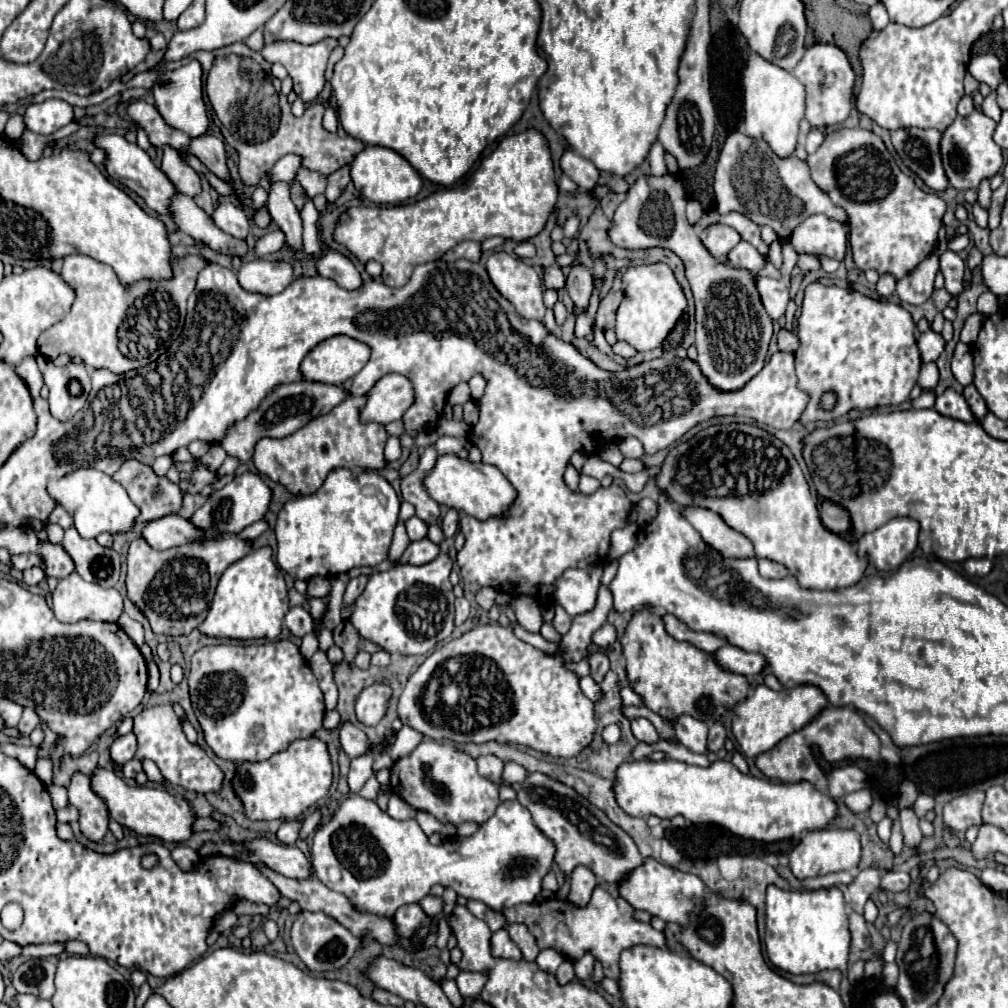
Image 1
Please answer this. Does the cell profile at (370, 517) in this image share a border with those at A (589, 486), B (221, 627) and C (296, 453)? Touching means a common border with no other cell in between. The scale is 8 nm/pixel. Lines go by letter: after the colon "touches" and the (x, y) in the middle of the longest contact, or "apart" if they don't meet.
A: apart
B: touches (279, 567)
C: touches (327, 476)

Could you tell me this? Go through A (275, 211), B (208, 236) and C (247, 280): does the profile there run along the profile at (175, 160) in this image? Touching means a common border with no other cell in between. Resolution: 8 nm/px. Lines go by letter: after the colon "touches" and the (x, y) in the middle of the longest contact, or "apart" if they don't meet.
A: apart
B: touches (185, 194)
C: apart

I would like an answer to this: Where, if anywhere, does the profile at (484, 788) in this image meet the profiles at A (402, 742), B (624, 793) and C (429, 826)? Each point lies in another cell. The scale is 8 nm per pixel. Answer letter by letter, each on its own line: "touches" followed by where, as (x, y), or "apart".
A: touches (409, 752)
B: apart
C: touches (435, 818)

